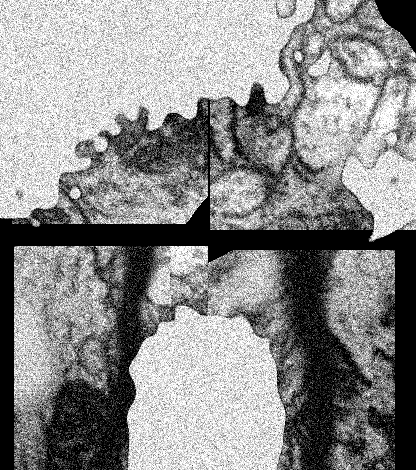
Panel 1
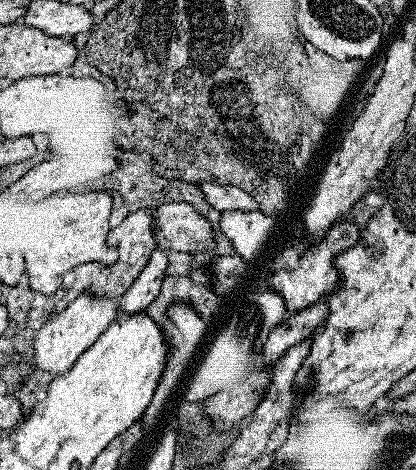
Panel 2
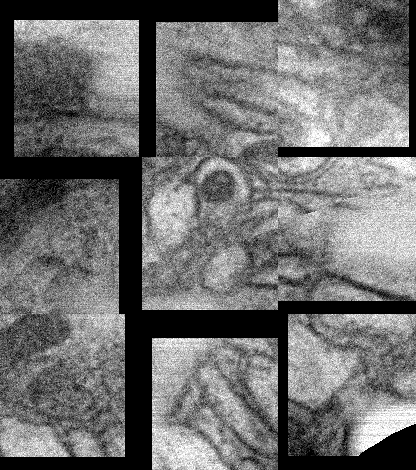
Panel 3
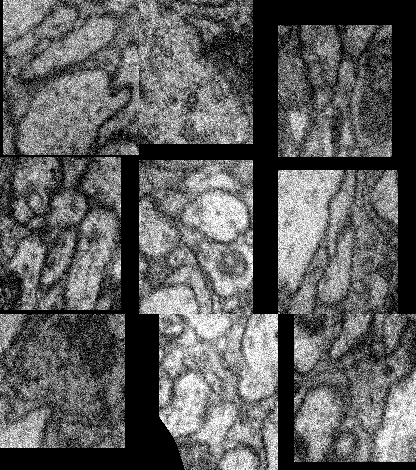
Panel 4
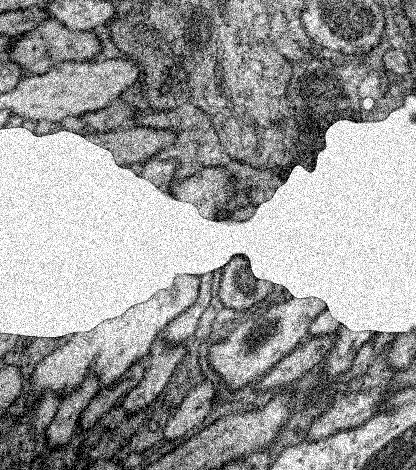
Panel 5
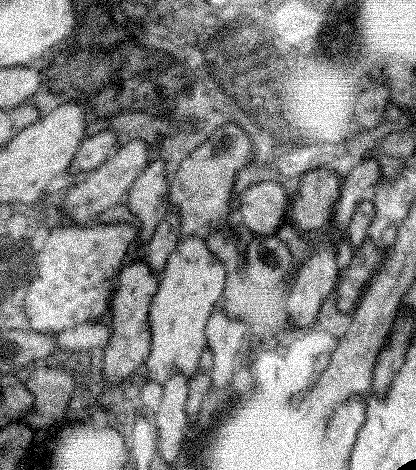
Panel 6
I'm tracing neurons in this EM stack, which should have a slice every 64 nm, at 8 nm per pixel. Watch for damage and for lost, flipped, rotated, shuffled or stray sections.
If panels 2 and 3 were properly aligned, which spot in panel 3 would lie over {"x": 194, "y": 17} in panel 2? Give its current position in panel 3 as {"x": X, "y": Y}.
{"x": 26, "y": 352}

